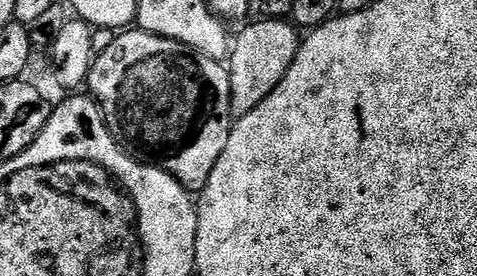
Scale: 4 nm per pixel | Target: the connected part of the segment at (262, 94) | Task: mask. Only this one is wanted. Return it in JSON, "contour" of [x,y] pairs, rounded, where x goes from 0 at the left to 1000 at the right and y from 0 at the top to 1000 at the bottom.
{"contour":[[[551,65],[518,98],[491,141],[476,225],[484,297],[484,391],[491,424],[516,420],[556,366],[602,268],[625,203],[629,112],[593,65]]]}

